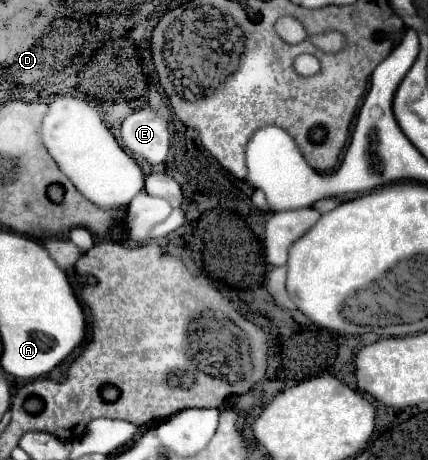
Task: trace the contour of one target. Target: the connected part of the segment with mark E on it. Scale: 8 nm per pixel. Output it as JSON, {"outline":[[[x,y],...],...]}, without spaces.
{"outline":[[[150,106],[140,108],[132,112],[120,126],[120,148],[130,152],[132,156],[144,158],[148,164],[160,164],[168,156],[168,144],[170,144],[170,130],[168,130],[168,120],[158,116]]]}

